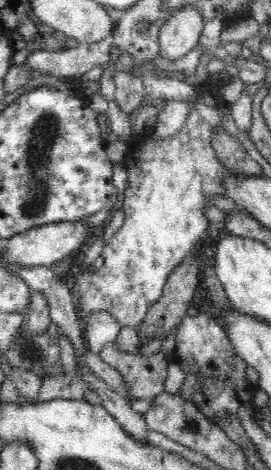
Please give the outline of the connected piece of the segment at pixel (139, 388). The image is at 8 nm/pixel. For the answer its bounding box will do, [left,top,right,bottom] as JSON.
[99,343,169,403]

